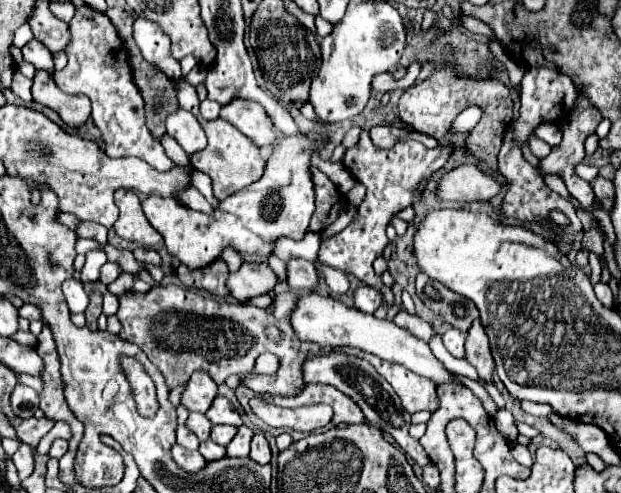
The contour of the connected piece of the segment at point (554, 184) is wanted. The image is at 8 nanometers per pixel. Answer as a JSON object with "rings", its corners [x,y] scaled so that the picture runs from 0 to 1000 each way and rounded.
{"rings":[[[879,353],[876,355],[876,369],[889,387],[899,391],[903,400],[915,404],[928,424],[937,426],[932,410],[926,402],[918,398],[918,391],[915,389],[908,369],[905,367],[905,363],[902,363],[902,359],[899,359],[897,355]]]}

